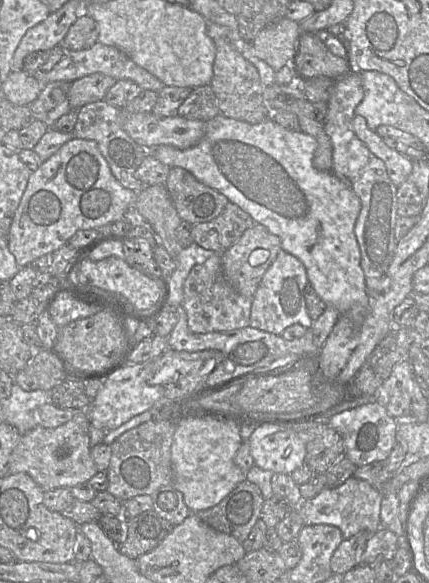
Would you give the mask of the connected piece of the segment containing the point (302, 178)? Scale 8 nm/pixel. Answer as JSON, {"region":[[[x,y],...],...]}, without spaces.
{"region":[[[218,114],[205,122],[204,136],[196,145],[183,150],[170,145],[159,145],[148,150],[148,152],[169,167],[180,167],[189,171],[199,182],[220,192],[228,198],[229,202],[236,204],[248,213],[256,224],[263,225],[270,233],[278,236],[281,240],[281,249],[297,257],[303,263],[309,284],[312,285],[318,296],[327,306],[336,308],[340,315],[353,314],[353,312],[356,311],[365,316],[365,313],[368,311],[369,295],[366,291],[365,276],[360,264],[360,249],[354,232],[355,223],[361,209],[361,202],[351,187],[336,177],[331,171],[319,171],[313,167],[312,160],[316,148],[317,141],[313,136],[301,130],[288,130],[280,126],[272,118],[267,118],[258,124],[250,124]]]}

